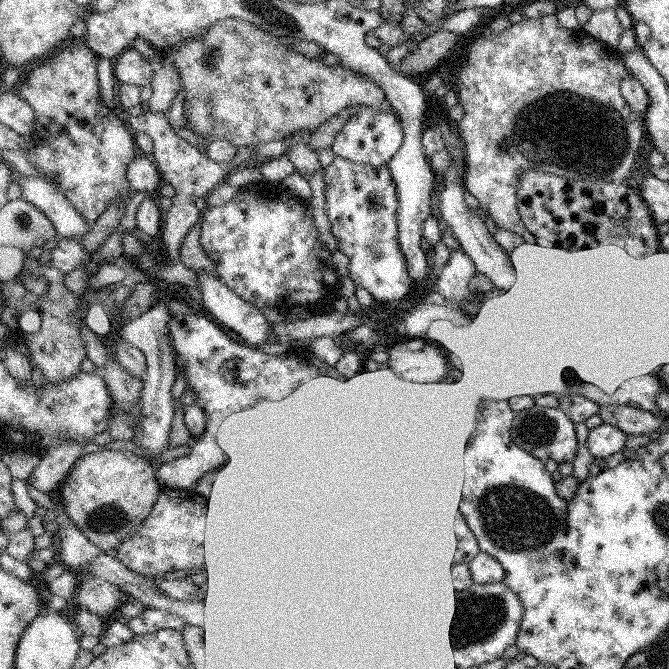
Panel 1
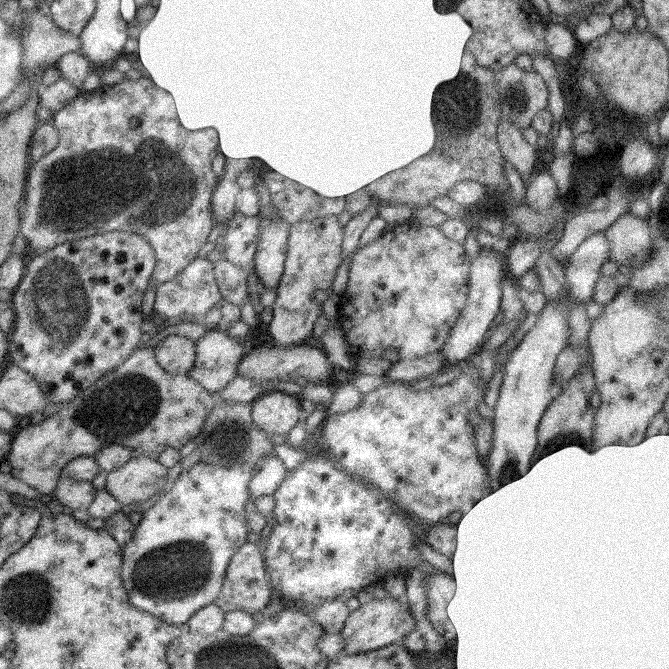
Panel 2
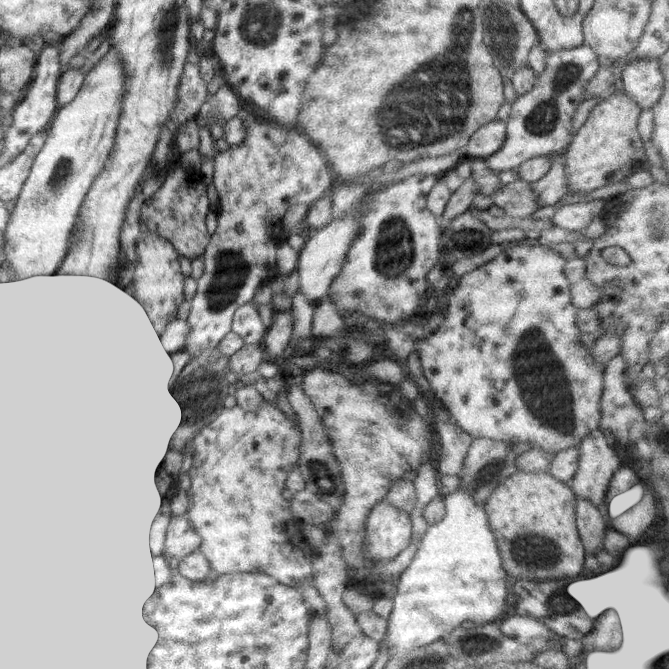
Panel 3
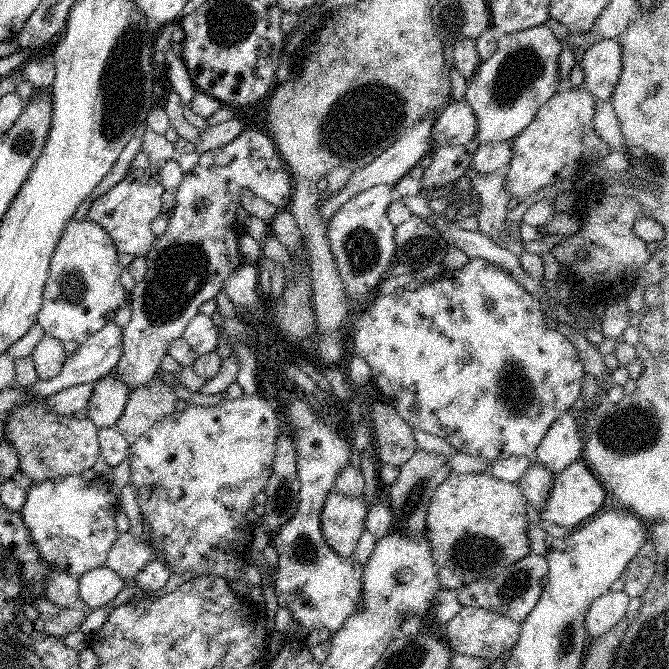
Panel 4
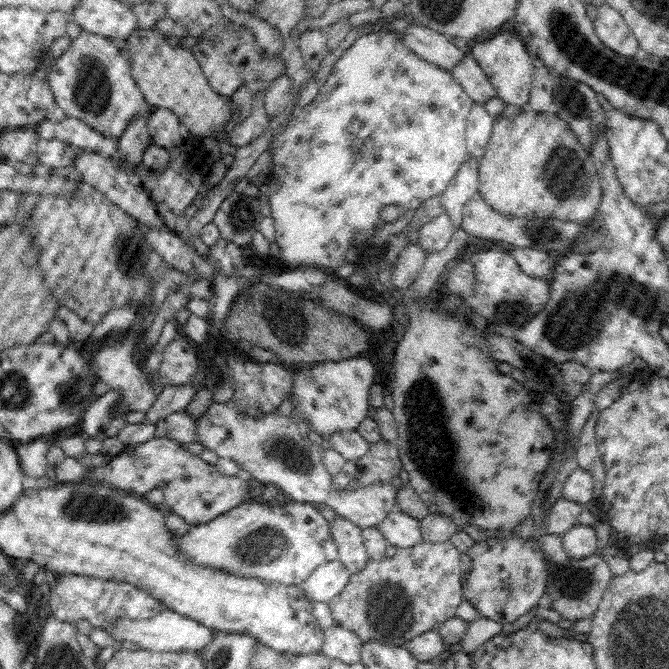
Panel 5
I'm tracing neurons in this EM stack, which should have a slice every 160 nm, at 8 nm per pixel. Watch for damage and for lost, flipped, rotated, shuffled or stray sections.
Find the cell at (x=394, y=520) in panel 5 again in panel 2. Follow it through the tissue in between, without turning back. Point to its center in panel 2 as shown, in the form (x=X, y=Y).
(x=216, y=354)

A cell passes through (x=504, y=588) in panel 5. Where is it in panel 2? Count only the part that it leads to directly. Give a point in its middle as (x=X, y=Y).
(x=175, y=563)

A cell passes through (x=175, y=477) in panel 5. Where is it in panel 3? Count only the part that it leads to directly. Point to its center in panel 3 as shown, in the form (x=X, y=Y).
(x=178, y=215)

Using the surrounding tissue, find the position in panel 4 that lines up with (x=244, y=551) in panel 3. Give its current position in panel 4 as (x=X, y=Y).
(x=204, y=558)

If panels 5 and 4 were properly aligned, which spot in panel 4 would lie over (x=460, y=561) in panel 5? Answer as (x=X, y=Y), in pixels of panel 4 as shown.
(x=77, y=480)

